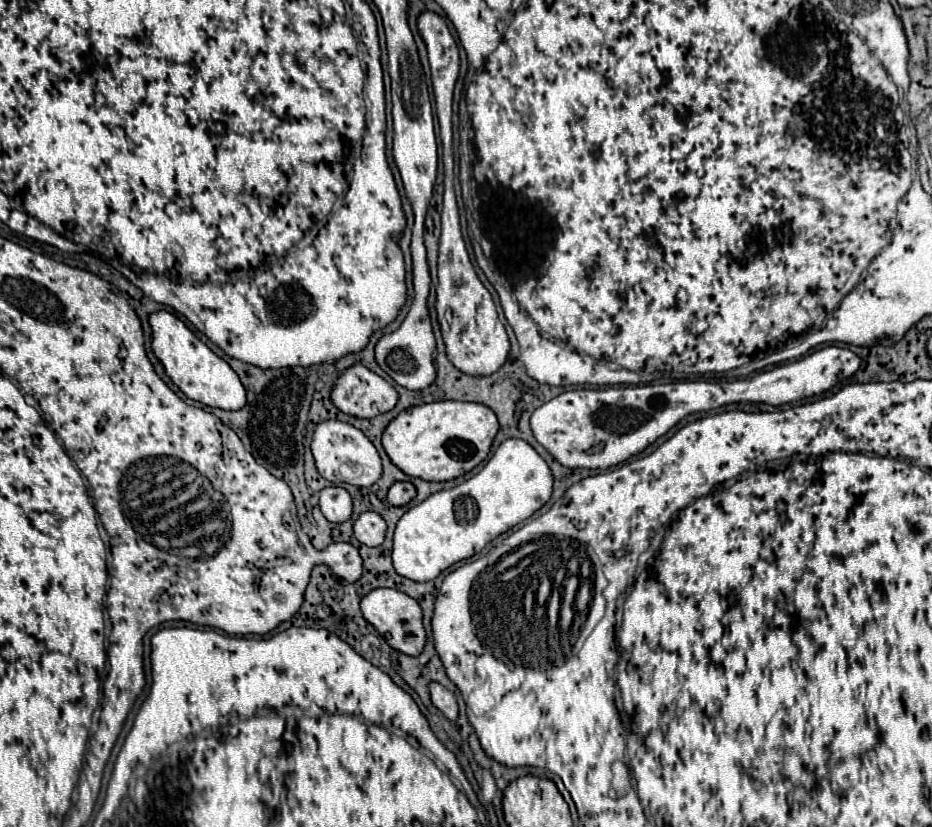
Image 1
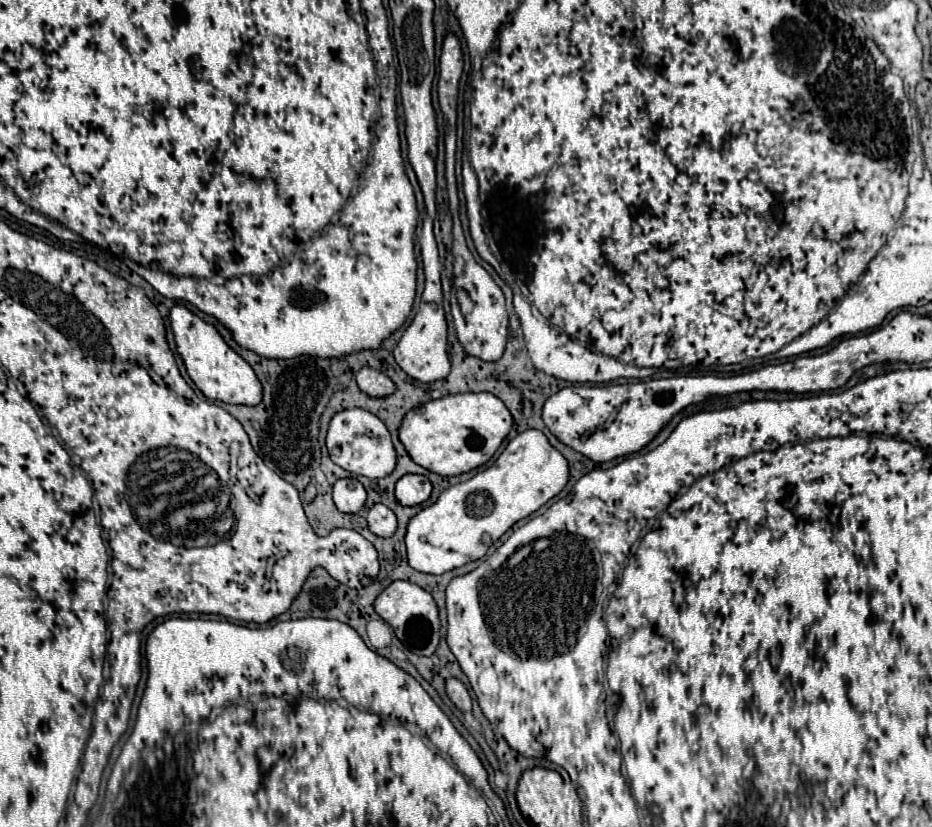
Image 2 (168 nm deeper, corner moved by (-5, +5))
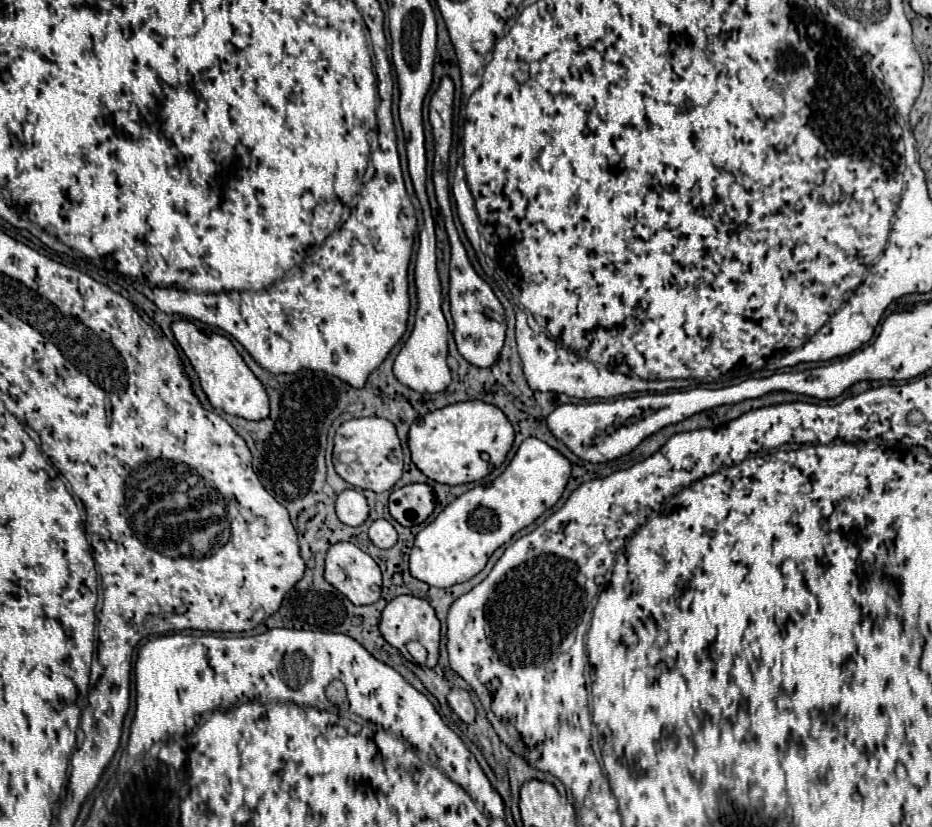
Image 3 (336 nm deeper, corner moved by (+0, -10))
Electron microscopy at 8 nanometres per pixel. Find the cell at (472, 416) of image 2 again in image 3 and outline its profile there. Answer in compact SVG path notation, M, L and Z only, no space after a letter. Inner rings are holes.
M470 400L434 410L410 426L408 448L416 468L430 480L456 486L488 476L512 448L514 428L504 412L492 404Z

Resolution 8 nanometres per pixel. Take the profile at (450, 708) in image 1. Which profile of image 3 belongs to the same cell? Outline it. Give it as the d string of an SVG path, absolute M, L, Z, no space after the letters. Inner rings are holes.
M450 690L450 694L446 696L450 708L458 714L458 718L466 724L472 724L474 722L474 716L476 716L476 710L474 710L474 704L470 700L470 694L466 690Z

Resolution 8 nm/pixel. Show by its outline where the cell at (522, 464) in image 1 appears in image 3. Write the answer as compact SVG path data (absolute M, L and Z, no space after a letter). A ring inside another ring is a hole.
M526 438L508 468L490 486L470 488L416 534L410 550L410 574L436 588L470 580L486 566L496 548L560 500L568 478L570 462L560 452L538 438Z

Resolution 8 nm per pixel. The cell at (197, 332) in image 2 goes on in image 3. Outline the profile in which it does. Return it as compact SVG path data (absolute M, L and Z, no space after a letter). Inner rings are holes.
M176 320L172 324L172 332L184 354L188 356L194 372L198 374L200 386L204 394L208 396L210 404L214 408L224 410L226 414L240 416L246 420L262 420L268 416L268 394L260 380L250 372L250 368L244 364L232 342L216 332L202 332L196 328L190 320Z

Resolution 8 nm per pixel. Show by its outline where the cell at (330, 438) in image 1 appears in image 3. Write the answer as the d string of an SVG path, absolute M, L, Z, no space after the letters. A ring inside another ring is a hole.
M358 418L344 422L334 436L334 452L332 462L336 472L354 488L386 492L390 490L402 476L404 454L400 448L400 440L396 436L396 428L392 422L384 418Z

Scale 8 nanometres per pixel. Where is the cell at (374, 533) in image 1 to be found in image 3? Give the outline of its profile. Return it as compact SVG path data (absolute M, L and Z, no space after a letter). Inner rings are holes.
M376 520L376 522L372 522L372 526L368 530L368 538L378 548L392 548L396 544L398 534L396 534L396 530L394 530L394 526L390 522Z

